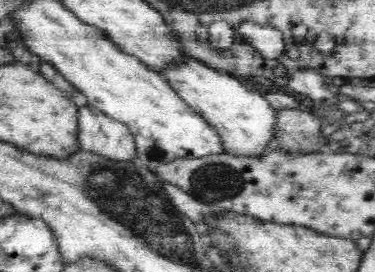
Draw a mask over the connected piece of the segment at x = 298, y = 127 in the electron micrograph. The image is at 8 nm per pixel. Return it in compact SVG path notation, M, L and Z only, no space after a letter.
M294 108L276 109L276 133L274 133L275 141L270 145L272 150L281 148L288 154L309 154L324 150L327 138L320 134L323 121L319 115L311 113L311 111L303 111Z

